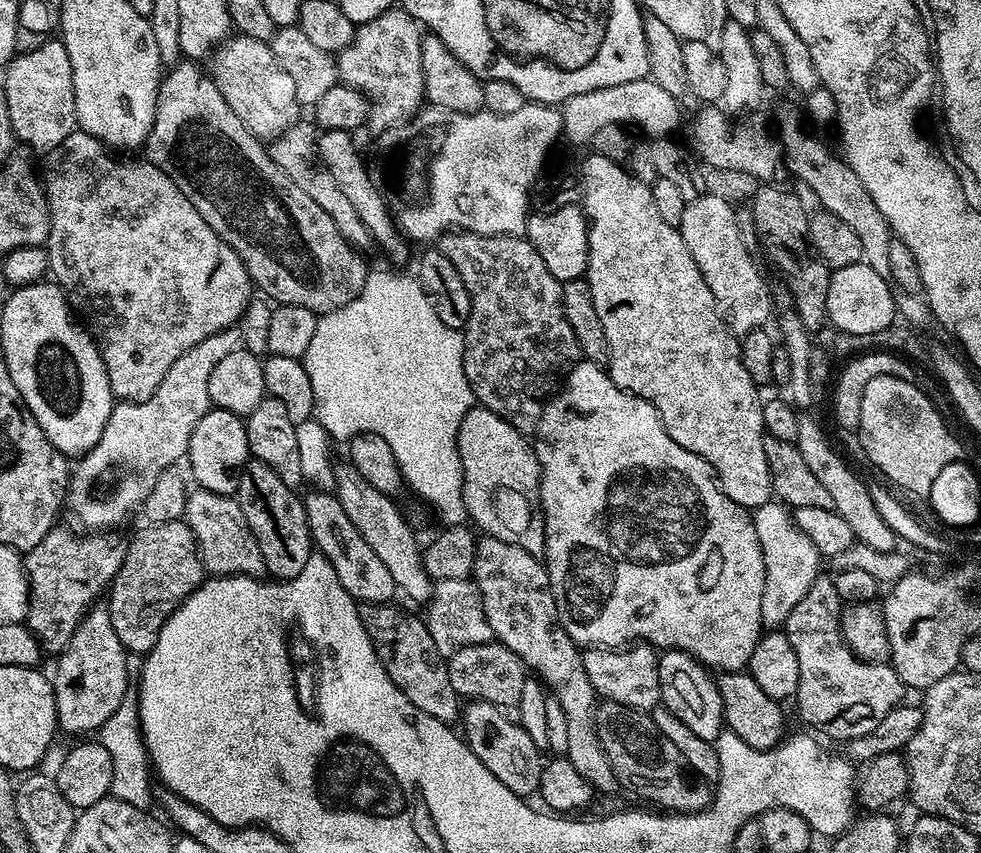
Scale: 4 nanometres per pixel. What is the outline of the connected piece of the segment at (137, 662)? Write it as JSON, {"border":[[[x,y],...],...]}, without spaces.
{"border":[[[131,657],[127,662],[128,686],[122,702],[114,716],[107,720],[100,728],[98,742],[110,753],[111,761],[114,763],[115,780],[111,784],[111,797],[124,801],[135,808],[149,809],[151,800],[154,800],[150,792],[150,761],[144,746],[143,736],[140,728],[140,698],[139,687],[134,685],[139,681],[142,662],[139,657]]]}

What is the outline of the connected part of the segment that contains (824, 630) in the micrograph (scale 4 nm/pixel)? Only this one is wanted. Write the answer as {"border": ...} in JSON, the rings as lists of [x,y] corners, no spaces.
{"border":[[[821,574],[814,578],[814,586],[806,590],[802,602],[794,606],[790,618],[786,618],[782,631],[790,638],[790,646],[794,646],[794,654],[798,658],[798,690],[794,697],[794,705],[800,711],[800,716],[809,724],[809,729],[815,730],[821,737],[833,736],[836,740],[847,742],[870,734],[890,710],[894,710],[905,699],[906,689],[892,669],[891,663],[871,664],[862,662],[846,646],[840,629],[840,610],[842,601],[838,594],[838,586],[831,575]]]}

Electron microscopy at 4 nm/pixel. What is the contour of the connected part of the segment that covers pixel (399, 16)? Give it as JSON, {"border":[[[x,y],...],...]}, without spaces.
{"border":[[[385,7],[378,18],[370,18],[370,22],[359,25],[334,61],[339,83],[367,96],[369,105],[366,124],[377,134],[411,120],[425,103],[422,28],[403,7]]]}

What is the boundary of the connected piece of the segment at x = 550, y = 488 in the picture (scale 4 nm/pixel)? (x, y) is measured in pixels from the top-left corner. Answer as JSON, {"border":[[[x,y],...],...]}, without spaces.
{"border":[[[581,359],[580,363],[572,367],[571,372],[564,377],[562,387],[559,391],[545,403],[540,424],[534,433],[534,451],[540,463],[540,505],[544,511],[544,554],[542,560],[548,569],[550,590],[554,594],[554,606],[558,610],[560,625],[562,626],[562,630],[566,630],[566,634],[570,634],[573,642],[577,644],[577,646],[591,646],[594,648],[616,648],[617,646],[627,645],[629,641],[624,637],[624,616],[632,616],[632,620],[636,620],[636,628],[638,628],[638,632],[636,632],[636,642],[651,644],[660,650],[679,650],[685,652],[686,654],[690,654],[694,659],[699,660],[701,664],[707,666],[709,669],[719,670],[720,672],[738,672],[747,669],[750,658],[754,654],[754,646],[759,642],[762,635],[762,586],[764,585],[762,546],[758,546],[758,534],[754,530],[752,512],[749,511],[749,509],[738,506],[738,502],[731,500],[730,497],[720,489],[711,466],[709,466],[704,459],[698,454],[694,454],[690,450],[678,446],[678,442],[674,442],[674,438],[670,438],[670,434],[664,429],[663,422],[660,421],[658,410],[654,410],[654,406],[650,402],[646,402],[640,396],[635,396],[633,392],[627,392],[619,388],[615,382],[609,378],[607,371],[605,371],[601,365],[592,364],[586,359]]]}

